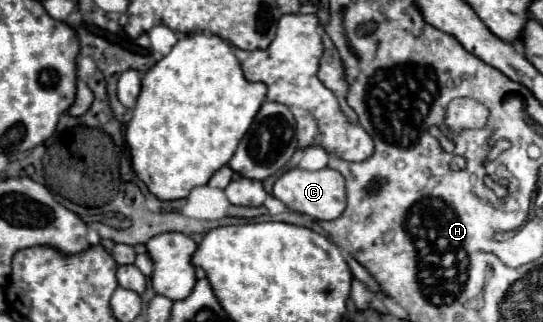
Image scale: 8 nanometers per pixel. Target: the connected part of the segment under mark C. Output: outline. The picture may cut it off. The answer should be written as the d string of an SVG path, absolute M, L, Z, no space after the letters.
M330 167L320 171L302 171L302 169L290 169L286 171L276 183L274 183L274 197L278 197L290 211L306 213L312 219L320 221L332 221L342 215L346 209L346 187L344 177L338 171L332 171Z

